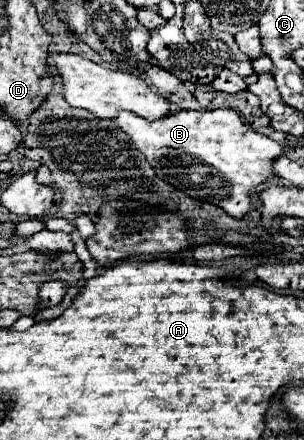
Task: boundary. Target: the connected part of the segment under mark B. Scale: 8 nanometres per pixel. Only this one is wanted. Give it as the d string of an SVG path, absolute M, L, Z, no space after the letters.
M120 110L118 116L114 118L114 122L120 130L124 130L128 134L134 148L146 156L146 160L152 164L152 168L158 174L162 174L168 184L172 184L174 188L182 190L184 194L188 194L192 198L212 202L236 218L242 218L250 210L248 194L252 192L254 186L258 186L258 184L266 182L270 176L274 176L272 160L278 158L284 150L282 144L278 144L278 142L270 140L268 136L262 136L262 134L254 132L250 126L246 126L234 110L198 110L198 112L180 110L180 112L166 114L152 122L140 118L132 112Z

